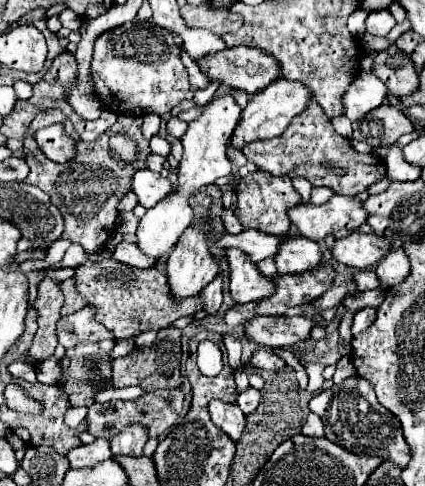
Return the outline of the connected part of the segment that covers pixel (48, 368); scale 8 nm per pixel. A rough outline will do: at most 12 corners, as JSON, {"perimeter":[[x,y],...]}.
{"perimeter":[[55,357],[37,365],[37,381],[53,385],[61,379]]}

